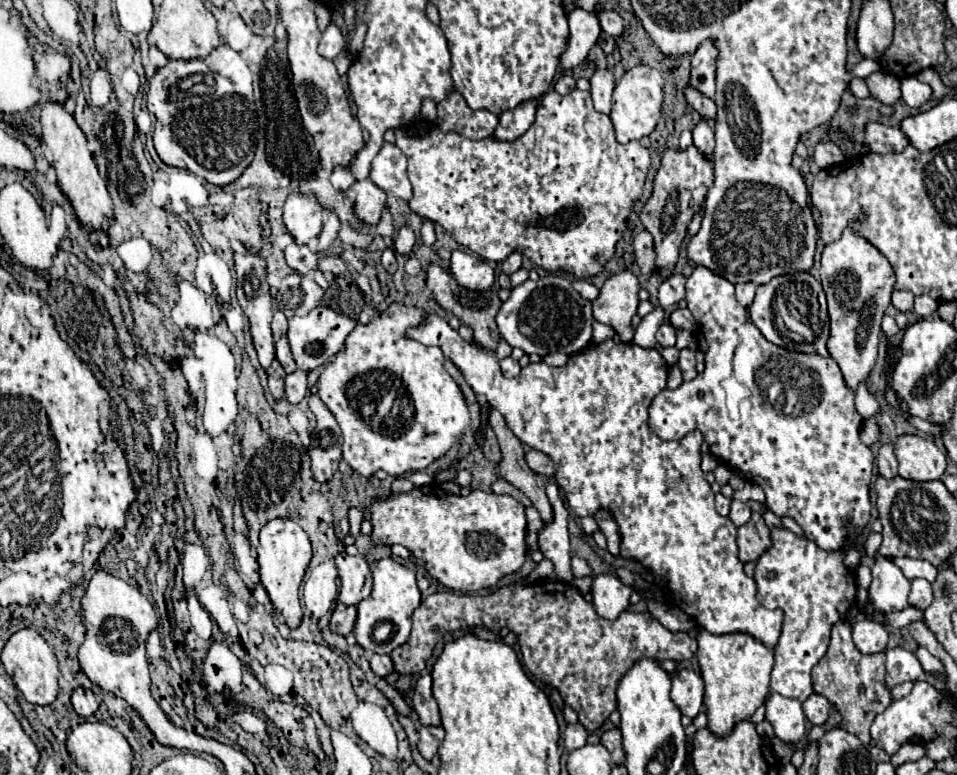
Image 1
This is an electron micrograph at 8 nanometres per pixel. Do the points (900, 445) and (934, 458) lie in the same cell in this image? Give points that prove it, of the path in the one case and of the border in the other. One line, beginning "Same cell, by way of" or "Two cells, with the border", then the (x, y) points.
Same cell, by way of (916, 459)

